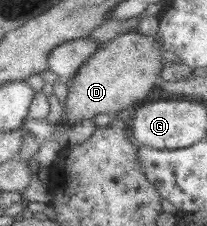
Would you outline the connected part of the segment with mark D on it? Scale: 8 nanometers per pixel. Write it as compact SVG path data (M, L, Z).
M135 30L118 34L104 42L82 63L72 78L68 94L64 99L62 125L72 128L82 119L90 119L95 114L115 115L121 109L131 109L135 102L142 100L156 86L163 62L167 59L156 35L140 36Z

